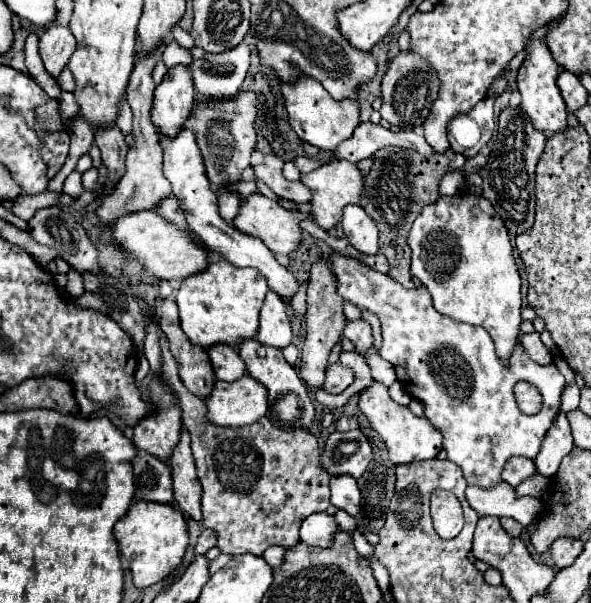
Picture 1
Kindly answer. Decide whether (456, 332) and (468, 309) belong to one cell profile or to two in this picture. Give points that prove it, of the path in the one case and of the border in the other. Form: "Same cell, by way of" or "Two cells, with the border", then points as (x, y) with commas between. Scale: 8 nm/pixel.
Two cells, with the border (424, 286), (427, 287), (431, 295), (433, 306), (443, 316), (448, 316), (457, 322), (487, 330), (493, 339), (496, 353), (503, 361)

